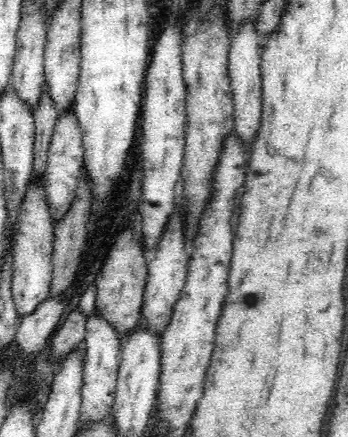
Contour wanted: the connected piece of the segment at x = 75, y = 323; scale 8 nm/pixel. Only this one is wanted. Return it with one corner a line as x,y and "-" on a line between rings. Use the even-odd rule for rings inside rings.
78,307
69,313
62,327
52,338
49,356
56,366
62,364
62,360
75,350
80,341
85,341
85,322
86,316
83,316

